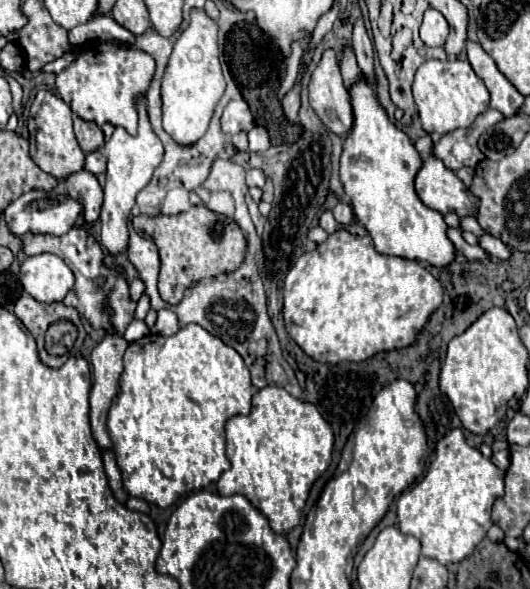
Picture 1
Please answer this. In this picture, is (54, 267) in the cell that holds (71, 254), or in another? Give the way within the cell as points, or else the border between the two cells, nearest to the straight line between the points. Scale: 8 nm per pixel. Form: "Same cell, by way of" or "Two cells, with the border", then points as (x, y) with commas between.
Two cells, with the border (25, 256), (53, 253), (53, 255), (57, 255), (57, 257), (65, 261), (67, 267), (73, 271), (75, 282), (73, 288), (63, 299), (63, 302)

